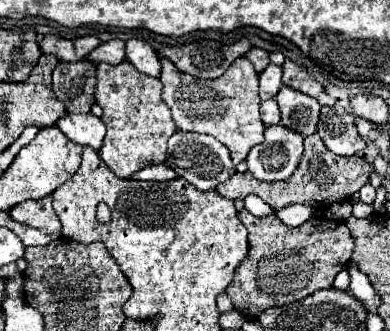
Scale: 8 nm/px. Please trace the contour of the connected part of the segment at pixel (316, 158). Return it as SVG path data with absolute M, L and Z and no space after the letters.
M314 133L304 139L304 155L290 179L266 183L266 181L258 181L256 177L252 177L252 173L246 171L246 173L232 175L228 181L220 183L216 189L220 195L224 195L228 199L244 199L246 195L254 193L254 195L262 197L262 201L268 203L272 209L282 209L292 203L300 203L300 205L308 205L308 207L318 207L322 203L322 207L328 207L332 203L348 201L354 193L358 193L360 187L364 187L368 183L370 173L372 173L372 167L362 157L334 155L332 151L326 149L320 135Z

